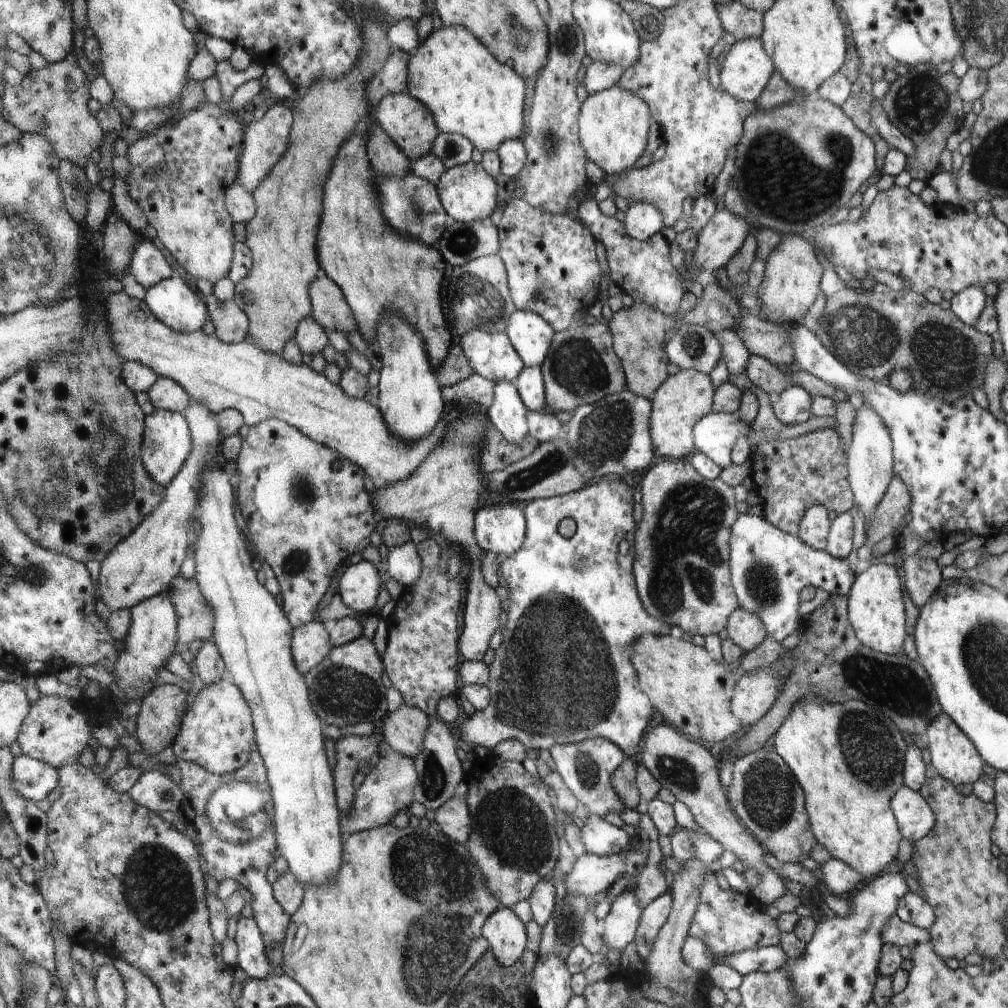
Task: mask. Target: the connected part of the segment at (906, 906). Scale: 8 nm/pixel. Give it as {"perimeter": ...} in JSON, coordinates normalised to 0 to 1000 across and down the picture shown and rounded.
{"perimeter":[[[905,884],[899,886],[891,895],[889,907],[898,916],[905,916],[916,922],[928,917],[928,902],[913,886]]]}

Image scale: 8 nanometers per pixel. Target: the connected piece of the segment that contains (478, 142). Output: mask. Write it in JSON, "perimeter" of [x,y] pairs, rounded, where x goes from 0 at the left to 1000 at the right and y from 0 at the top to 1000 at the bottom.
{"perimeter":[[[438,26],[417,43],[407,60],[405,93],[416,98],[432,114],[432,121],[441,132],[454,132],[466,139],[476,151],[494,149],[502,140],[516,137],[520,115],[520,79],[508,66],[500,64],[488,56],[479,42],[463,27]]]}

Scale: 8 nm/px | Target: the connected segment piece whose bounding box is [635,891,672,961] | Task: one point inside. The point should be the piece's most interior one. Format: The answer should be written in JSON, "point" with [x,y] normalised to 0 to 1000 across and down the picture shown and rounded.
{"point":[649,908]}

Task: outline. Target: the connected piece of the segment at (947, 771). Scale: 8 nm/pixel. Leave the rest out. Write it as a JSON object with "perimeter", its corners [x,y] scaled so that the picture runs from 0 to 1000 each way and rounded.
{"perimeter":[[[936,706],[921,719],[917,733],[923,744],[924,758],[935,772],[947,779],[964,778],[972,772],[975,751],[958,726],[940,708]]]}

